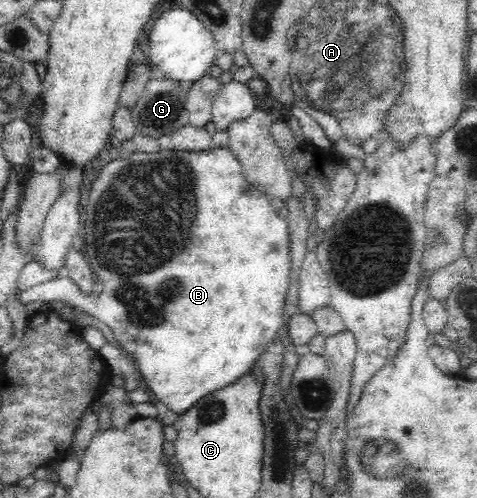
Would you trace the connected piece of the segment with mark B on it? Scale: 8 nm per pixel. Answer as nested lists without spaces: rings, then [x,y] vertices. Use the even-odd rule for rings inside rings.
[[[214,146],[203,151],[159,150],[147,153],[137,150],[132,154],[127,153],[119,159],[109,161],[99,173],[99,177],[95,179],[93,189],[89,193],[89,203],[87,203],[87,213],[85,213],[85,229],[87,229],[87,235],[85,235],[85,245],[83,245],[85,251],[83,252],[86,261],[89,262],[95,278],[105,286],[105,291],[99,295],[99,299],[77,301],[81,297],[73,297],[73,293],[69,293],[68,273],[62,271],[55,279],[33,285],[21,293],[17,300],[25,305],[34,302],[42,302],[46,305],[51,301],[63,301],[74,307],[79,307],[83,312],[96,317],[99,322],[109,326],[121,344],[123,353],[133,354],[139,362],[138,373],[143,385],[149,386],[157,399],[161,400],[174,414],[185,413],[195,401],[201,400],[201,397],[207,397],[207,395],[235,383],[242,376],[244,377],[261,353],[267,349],[269,343],[279,335],[286,323],[284,314],[287,295],[292,285],[290,278],[293,270],[292,258],[289,254],[291,253],[291,238],[289,238],[287,220],[286,217],[279,214],[277,207],[272,207],[269,195],[258,190],[255,185],[245,179],[243,164],[237,155],[231,152],[229,146]],[[133,301],[141,301],[145,305],[145,309],[143,311],[135,311],[135,309],[121,311],[121,305],[131,305]]]

